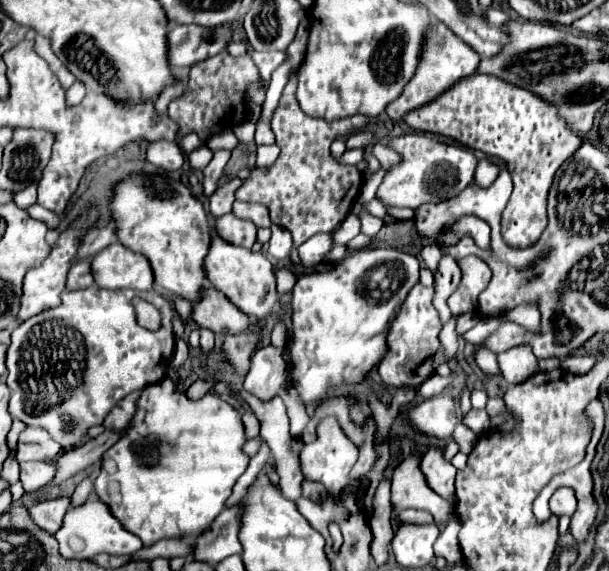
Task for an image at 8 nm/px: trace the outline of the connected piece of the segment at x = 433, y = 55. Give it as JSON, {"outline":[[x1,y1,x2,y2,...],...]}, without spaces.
{"outline":[[436,22,428,30,424,52,422,52,422,60,420,60,420,68,416,70,416,76,406,84,404,92,400,94,400,98,396,98,392,104,388,104,386,114,390,116,390,120,402,122,402,118,408,112,412,112,412,110,436,100,440,94,444,94,450,86,460,82,462,78,476,74,478,64,480,64,480,56,466,42,462,42,454,32,450,32,450,28,446,28,444,24]]}

